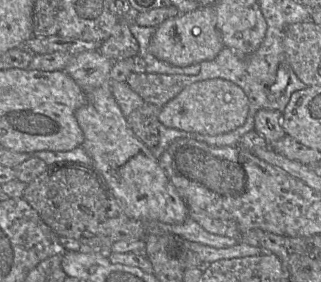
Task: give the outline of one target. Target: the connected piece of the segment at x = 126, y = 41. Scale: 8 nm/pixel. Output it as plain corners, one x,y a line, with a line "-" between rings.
129,17
119,18
111,35
100,44
100,53
113,62
131,59
138,54
139,44
129,30
130,20

